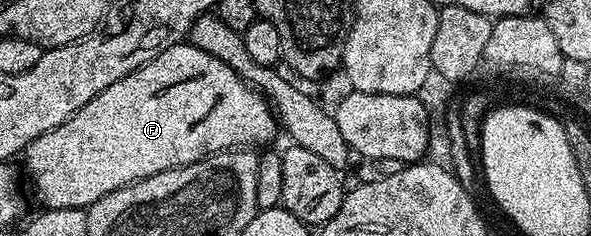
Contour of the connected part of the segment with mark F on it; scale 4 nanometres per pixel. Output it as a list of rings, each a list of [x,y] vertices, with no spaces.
[[[183,42],[164,50],[152,62],[132,70],[108,90],[100,90],[76,114],[56,130],[40,134],[27,146],[26,172],[34,183],[34,192],[46,208],[84,208],[95,204],[104,194],[120,190],[137,180],[164,170],[183,168],[216,152],[228,152],[243,146],[266,144],[274,136],[276,115],[265,96],[237,76],[220,58],[204,54],[194,44]]]

